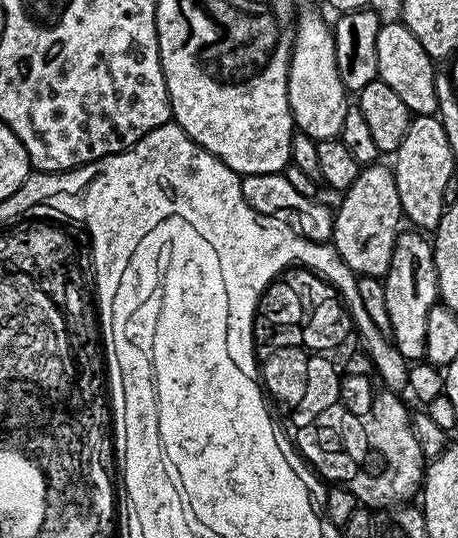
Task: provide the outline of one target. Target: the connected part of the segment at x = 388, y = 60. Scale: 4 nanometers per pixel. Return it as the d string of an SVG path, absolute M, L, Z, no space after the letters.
M402 23L396 25L380 24L377 35L377 67L379 68L378 80L383 81L409 107L413 115L430 117L438 114L437 87L435 86L435 75L437 72L436 62L417 43L417 35L409 31L409 27Z

